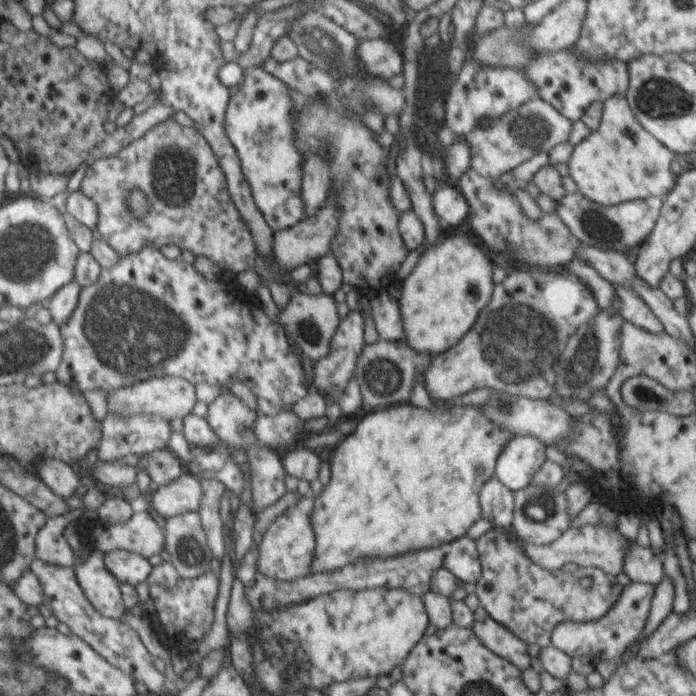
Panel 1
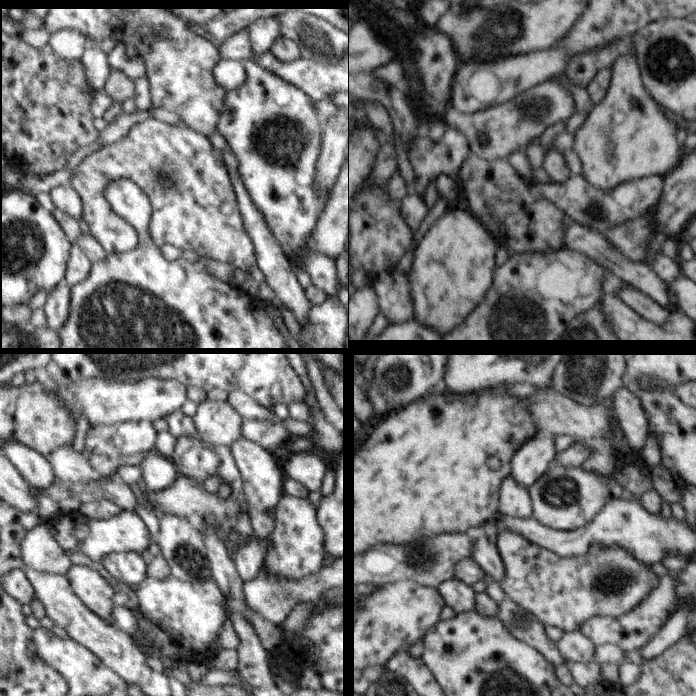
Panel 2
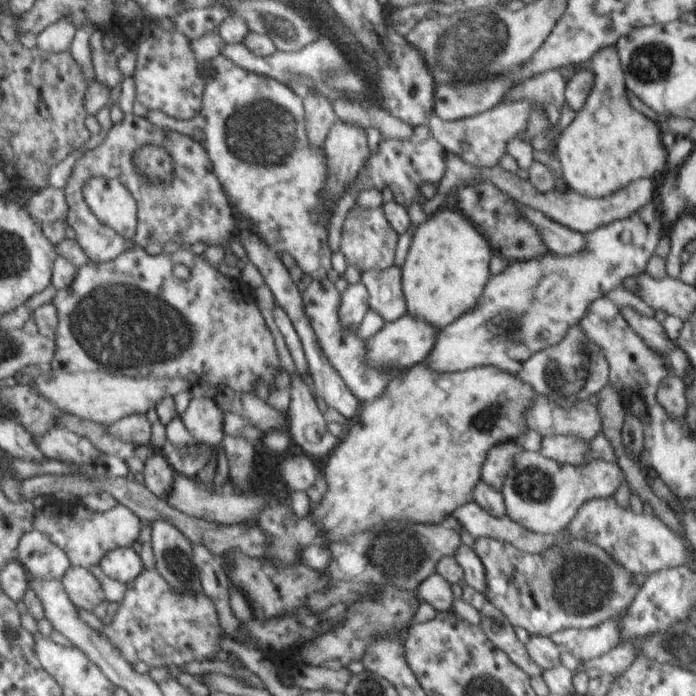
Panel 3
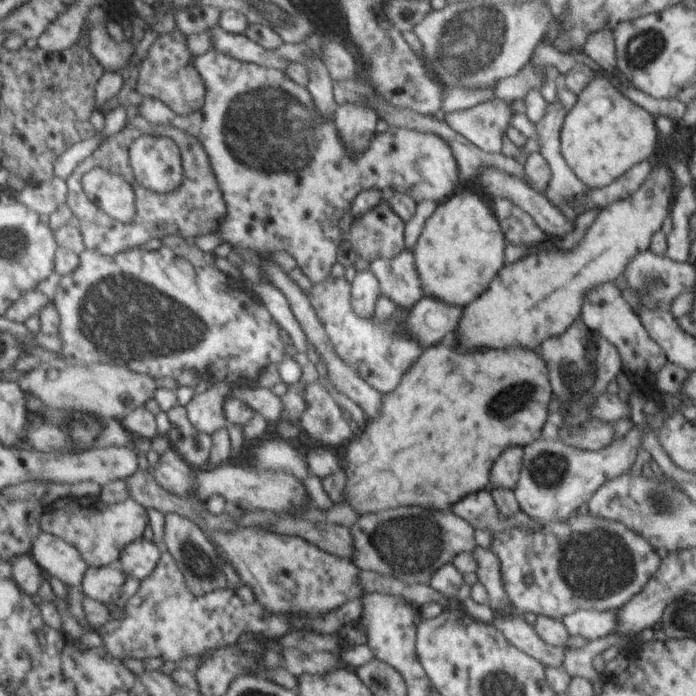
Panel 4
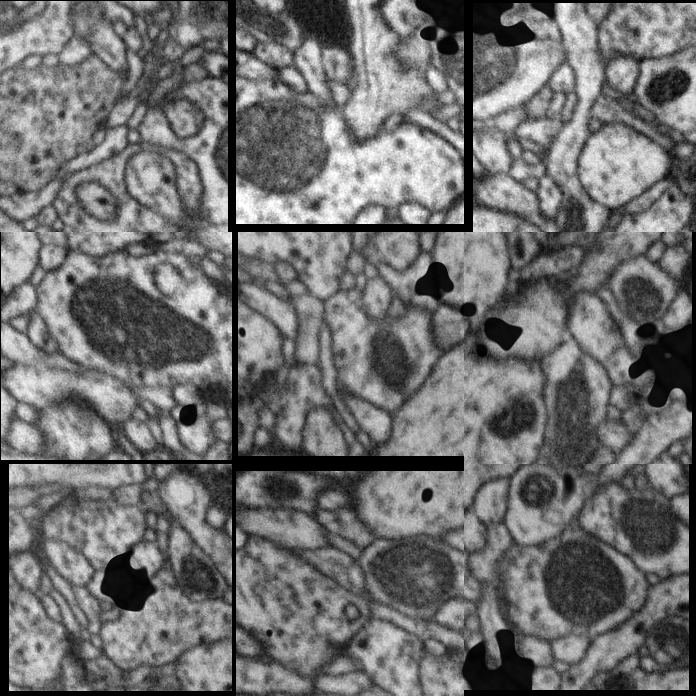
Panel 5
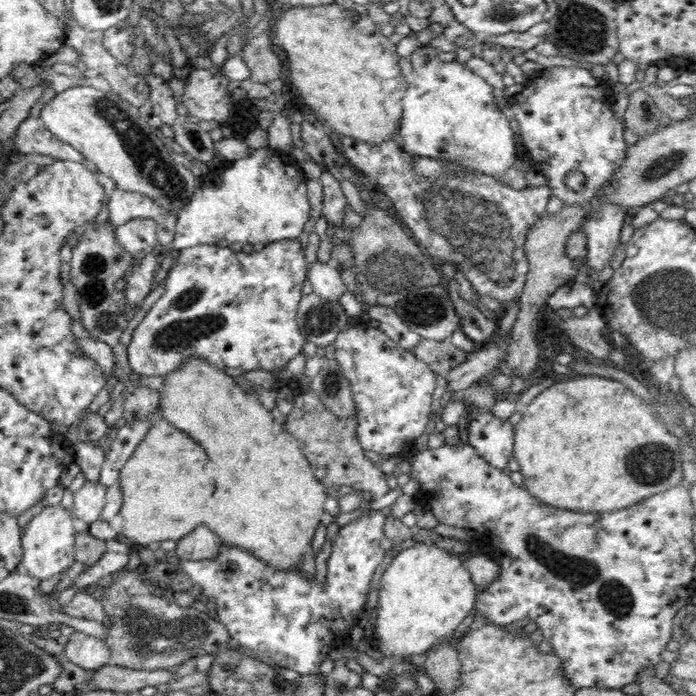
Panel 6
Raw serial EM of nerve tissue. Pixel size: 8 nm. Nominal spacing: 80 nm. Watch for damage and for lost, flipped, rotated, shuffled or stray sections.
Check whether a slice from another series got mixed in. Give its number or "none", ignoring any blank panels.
6

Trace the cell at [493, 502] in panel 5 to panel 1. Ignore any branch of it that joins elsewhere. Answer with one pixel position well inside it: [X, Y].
[523, 457]

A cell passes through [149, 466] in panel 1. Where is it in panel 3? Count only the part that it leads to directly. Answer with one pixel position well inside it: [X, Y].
[160, 477]

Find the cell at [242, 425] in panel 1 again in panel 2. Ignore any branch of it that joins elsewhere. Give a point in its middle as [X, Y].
[220, 423]

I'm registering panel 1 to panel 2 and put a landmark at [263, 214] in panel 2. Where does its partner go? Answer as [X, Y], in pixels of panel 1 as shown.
[254, 208]

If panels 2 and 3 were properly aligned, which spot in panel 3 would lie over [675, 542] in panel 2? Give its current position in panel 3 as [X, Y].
[647, 550]

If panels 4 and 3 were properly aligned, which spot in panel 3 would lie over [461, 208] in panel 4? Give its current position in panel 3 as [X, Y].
[450, 221]

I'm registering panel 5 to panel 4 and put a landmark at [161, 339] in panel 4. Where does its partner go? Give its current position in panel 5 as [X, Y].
[156, 349]

